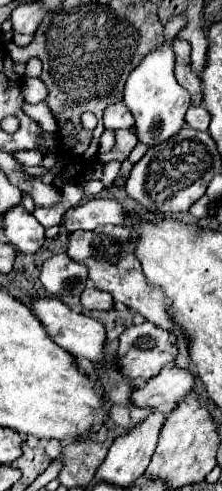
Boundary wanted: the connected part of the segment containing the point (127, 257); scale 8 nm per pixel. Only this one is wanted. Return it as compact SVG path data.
M101 225L93 231L75 231L69 235L67 255L73 261L83 263L87 267L89 279L95 283L97 289L111 293L115 301L123 303L131 311L141 313L147 321L151 321L167 331L173 331L175 335L179 333L175 329L175 323L167 315L167 305L165 305L167 301L165 301L163 293L145 281L145 273L141 269L139 259L133 253L133 247L129 243L129 231L125 227Z

